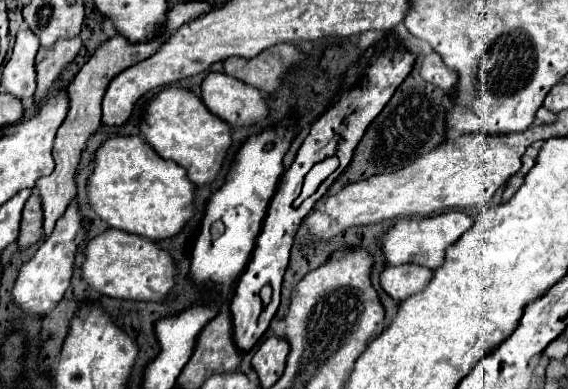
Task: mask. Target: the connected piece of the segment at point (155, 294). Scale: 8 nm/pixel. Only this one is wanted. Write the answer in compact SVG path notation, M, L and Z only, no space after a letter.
M108 228L88 240L84 248L82 278L90 284L90 288L104 296L126 300L162 300L174 286L174 274L176 266L172 256L158 248L152 240L138 234Z

